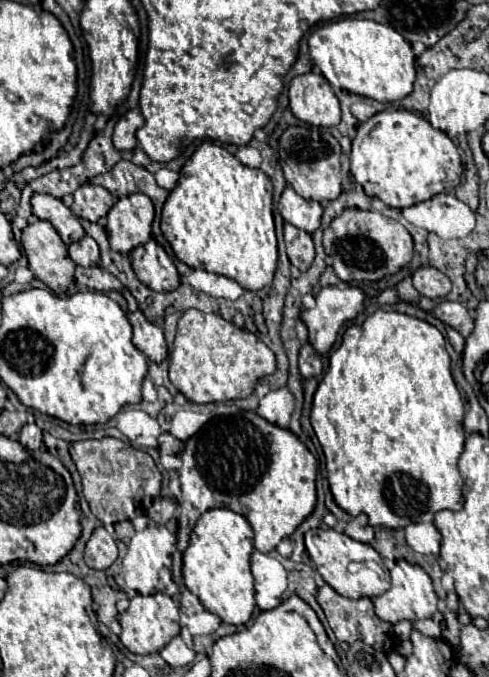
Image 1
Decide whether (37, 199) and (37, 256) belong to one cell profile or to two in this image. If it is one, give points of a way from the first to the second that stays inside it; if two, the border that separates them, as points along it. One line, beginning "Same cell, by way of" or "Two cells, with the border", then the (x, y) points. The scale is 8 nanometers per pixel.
Two cells, with the border (34, 218), (51, 222), (60, 238), (62, 238), (62, 242), (67, 245)

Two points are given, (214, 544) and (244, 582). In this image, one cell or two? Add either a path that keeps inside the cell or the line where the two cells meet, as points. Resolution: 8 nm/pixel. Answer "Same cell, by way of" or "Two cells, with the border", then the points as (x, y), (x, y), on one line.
Same cell, by way of (229, 563)

